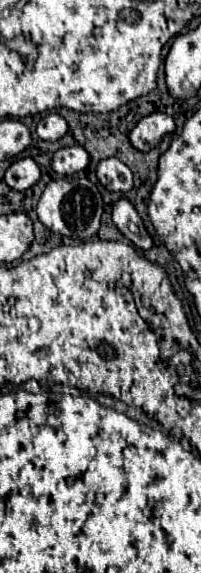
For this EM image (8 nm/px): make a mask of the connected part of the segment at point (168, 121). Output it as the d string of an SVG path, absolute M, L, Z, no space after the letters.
M150 113L146 117L142 117L136 127L130 131L130 141L136 149L140 149L142 153L150 151L152 147L156 147L160 143L160 139L168 133L172 133L176 129L174 119L166 113Z

